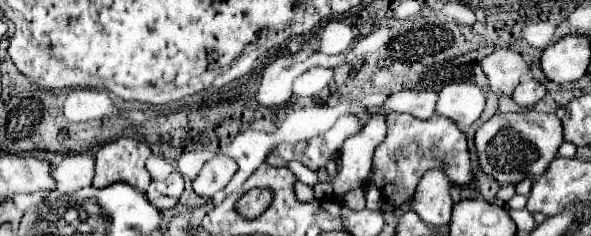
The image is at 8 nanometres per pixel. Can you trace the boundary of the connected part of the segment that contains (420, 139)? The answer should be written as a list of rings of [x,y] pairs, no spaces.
[[[391,112],[387,116],[387,136],[385,140],[375,148],[373,154],[373,166],[371,166],[371,178],[381,180],[381,190],[385,200],[393,202],[395,208],[401,208],[405,202],[409,202],[415,194],[415,188],[423,174],[427,170],[441,168],[447,176],[447,180],[455,186],[469,184],[473,180],[471,172],[471,160],[467,150],[467,136],[449,122],[449,118],[431,116],[427,120],[413,118],[409,114],[395,114]]]

